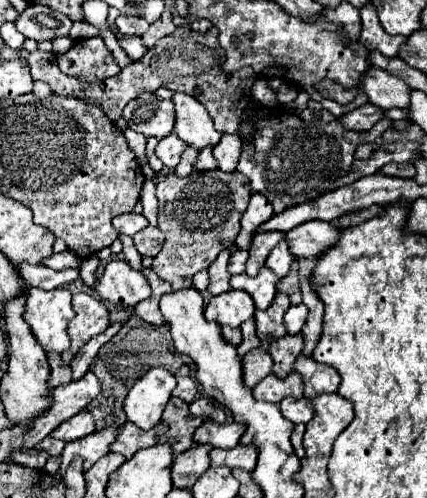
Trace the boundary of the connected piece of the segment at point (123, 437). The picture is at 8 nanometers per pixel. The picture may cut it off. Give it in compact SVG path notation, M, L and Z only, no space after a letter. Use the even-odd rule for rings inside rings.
M123 423L119 433L117 433L117 439L115 443L109 447L113 453L121 453L125 455L125 459L131 459L139 449L145 449L145 447L151 447L157 443L157 433L155 429L151 431L141 431L139 427L135 427L133 423Z

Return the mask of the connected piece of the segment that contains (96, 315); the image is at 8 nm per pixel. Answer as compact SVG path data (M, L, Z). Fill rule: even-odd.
M77 293L73 295L73 311L77 313L75 319L69 323L69 335L71 335L71 349L67 349L61 359L65 365L71 363L71 359L77 355L77 351L95 335L103 333L109 325L109 311L103 305L103 301L87 295Z

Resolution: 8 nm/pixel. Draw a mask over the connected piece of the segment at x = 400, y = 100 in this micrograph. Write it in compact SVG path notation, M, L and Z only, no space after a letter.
M369 67L365 75L361 77L361 83L357 85L357 91L365 91L369 101L381 109L407 109L409 107L409 85L395 77L389 75L385 69L379 67Z

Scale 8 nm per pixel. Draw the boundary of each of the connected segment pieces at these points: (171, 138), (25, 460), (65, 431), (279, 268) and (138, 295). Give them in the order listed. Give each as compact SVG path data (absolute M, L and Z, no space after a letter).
M173 133L173 135L167 135L165 139L159 141L159 145L155 149L155 155L163 161L165 167L177 167L179 159L181 159L181 153L185 151L185 147L187 147L187 143L181 141L181 139L177 139L177 135Z
M15 451L11 455L13 463L19 463L19 465L25 465L25 467L31 467L31 469L43 469L47 459L49 459L49 453L47 451L37 451L37 453L19 453Z
M81 411L75 417L71 417L69 421L61 423L57 429L53 429L51 437L69 443L69 441L77 441L77 439L81 439L81 437L93 433L93 431L95 431L93 415L89 411Z
M281 241L281 243L269 253L265 265L267 265L271 271L275 271L275 275L283 277L283 275L289 271L289 267L291 267L293 261L295 261L295 257L293 257L293 253L289 251L287 241Z
M113 259L105 265L103 275L95 281L95 291L99 297L103 297L103 301L125 309L135 307L139 301L151 295L151 287L145 275L121 259Z

